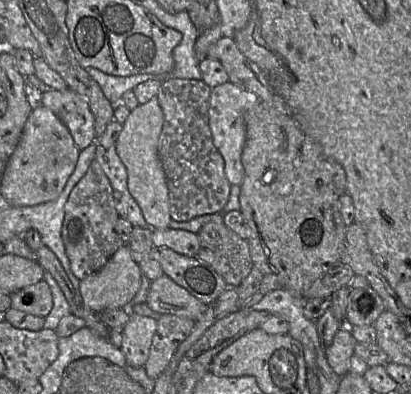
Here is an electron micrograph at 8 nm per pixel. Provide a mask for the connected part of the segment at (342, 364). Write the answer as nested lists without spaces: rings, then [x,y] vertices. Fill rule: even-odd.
[[[342,326],[335,334],[331,345],[325,349],[328,364],[341,378],[349,373],[349,362],[357,344],[350,328]]]

